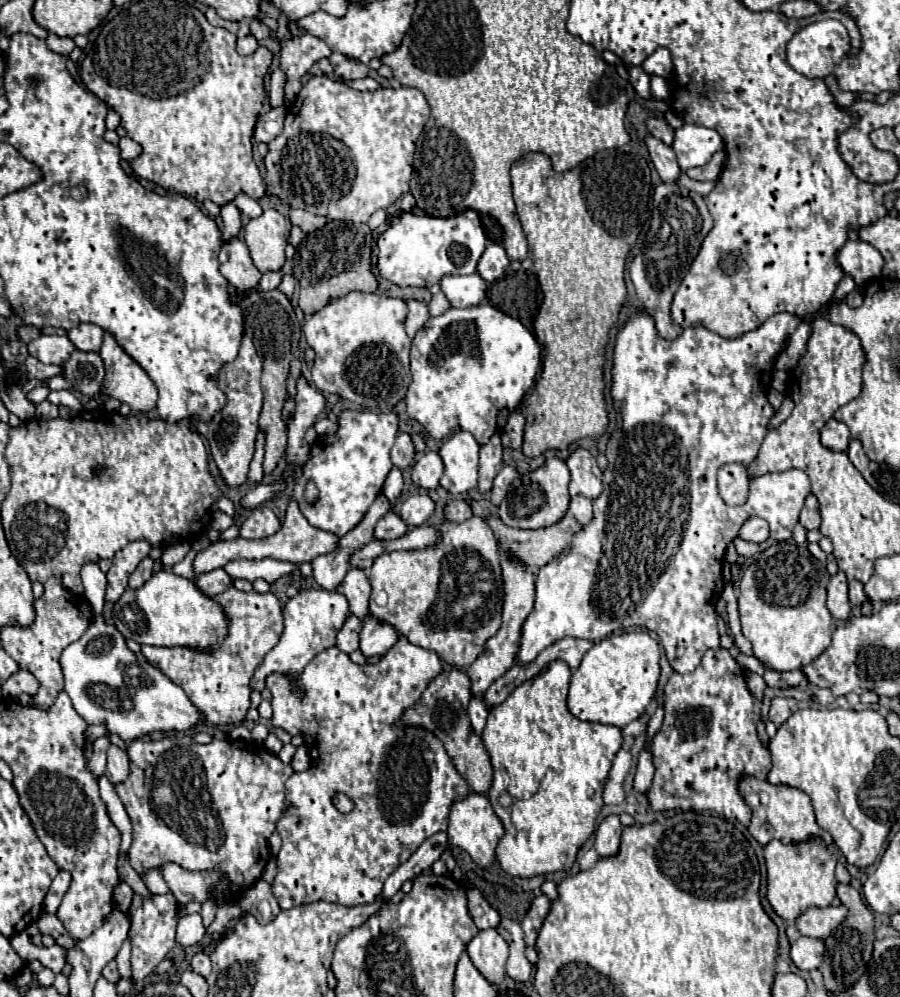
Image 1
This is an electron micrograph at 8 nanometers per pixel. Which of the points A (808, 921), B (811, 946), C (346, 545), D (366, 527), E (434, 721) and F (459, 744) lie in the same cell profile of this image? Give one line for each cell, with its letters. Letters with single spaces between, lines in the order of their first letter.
A
B
C D
E F

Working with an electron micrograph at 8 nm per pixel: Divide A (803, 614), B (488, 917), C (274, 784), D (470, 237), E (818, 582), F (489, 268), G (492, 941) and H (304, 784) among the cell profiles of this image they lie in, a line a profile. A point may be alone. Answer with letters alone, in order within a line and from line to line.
A E
B
C
D
F
G
H

